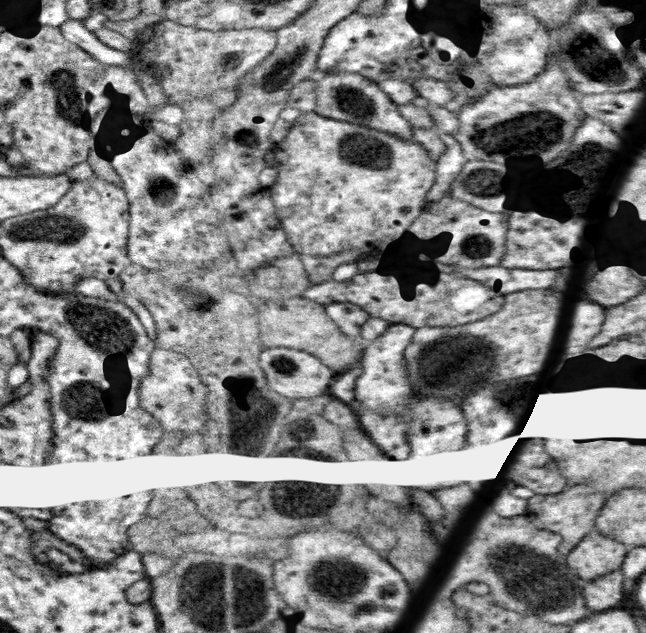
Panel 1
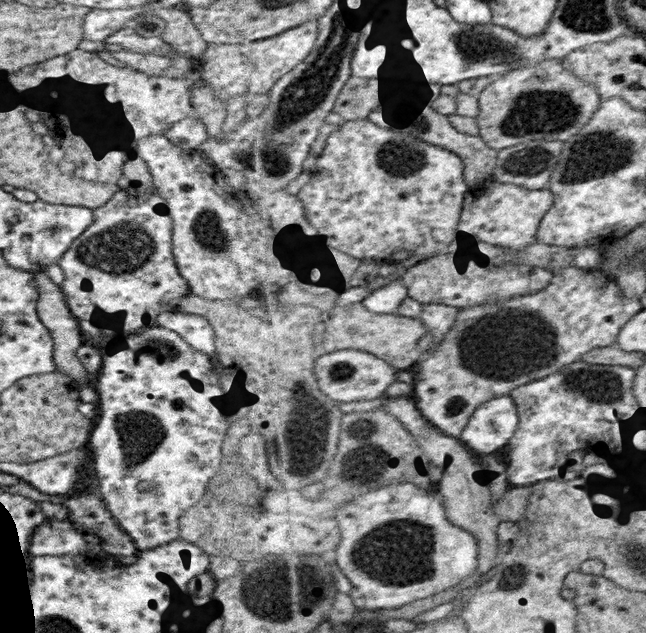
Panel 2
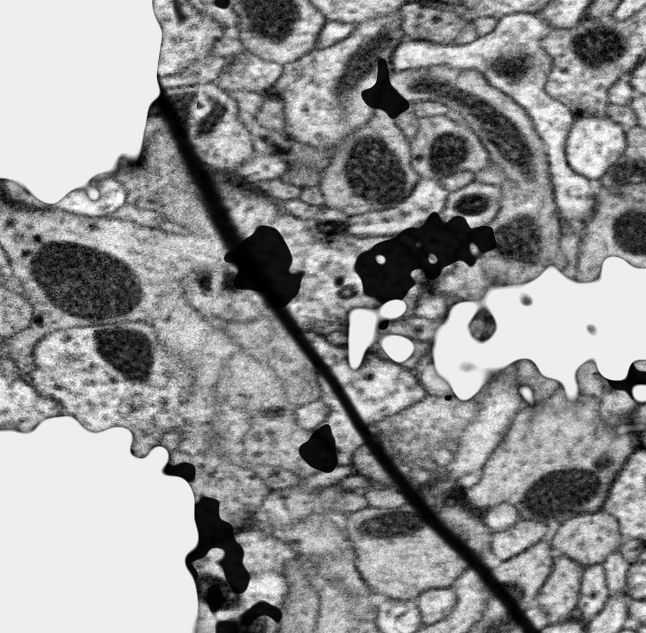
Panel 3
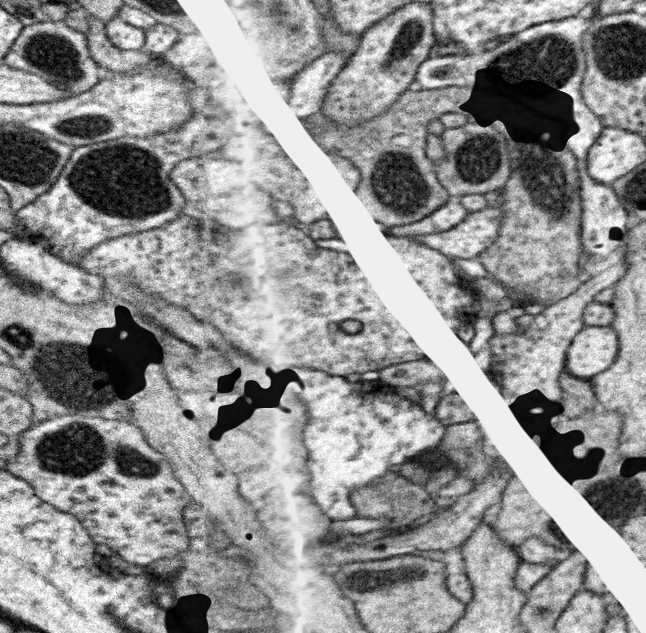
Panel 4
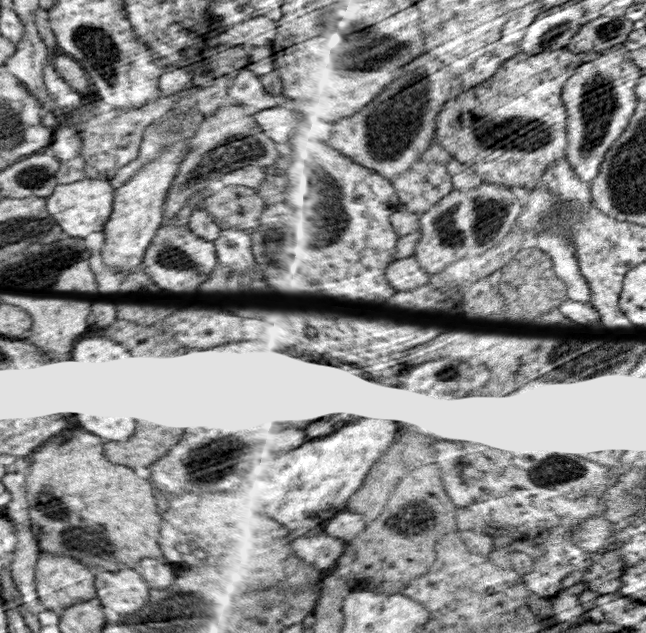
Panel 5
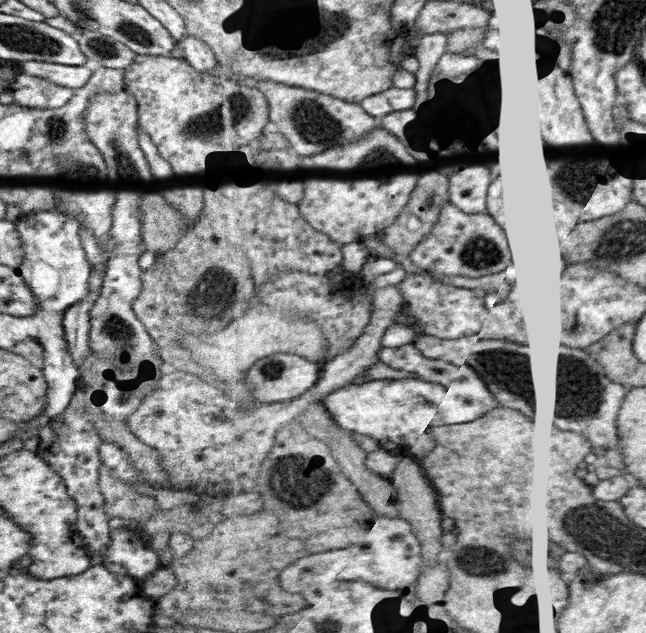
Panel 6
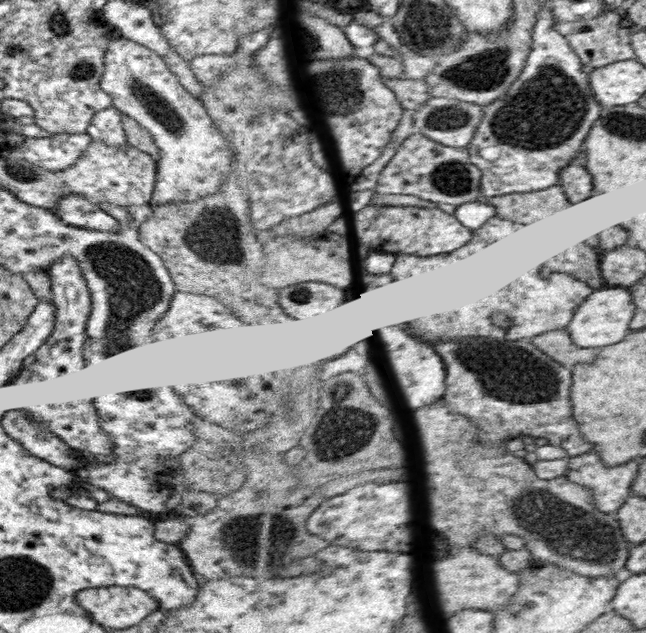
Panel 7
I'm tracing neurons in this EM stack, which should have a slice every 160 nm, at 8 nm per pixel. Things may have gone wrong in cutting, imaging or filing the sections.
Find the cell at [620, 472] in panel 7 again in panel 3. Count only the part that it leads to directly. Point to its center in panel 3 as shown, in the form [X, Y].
[509, 544]

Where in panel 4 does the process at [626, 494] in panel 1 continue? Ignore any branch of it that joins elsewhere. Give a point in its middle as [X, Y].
[645, 541]

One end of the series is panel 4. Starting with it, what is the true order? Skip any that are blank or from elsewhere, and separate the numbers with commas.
4, 3, 5, 6, 7, 1, 2

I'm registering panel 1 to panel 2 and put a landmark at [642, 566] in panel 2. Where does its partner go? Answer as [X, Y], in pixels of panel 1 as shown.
[537, 591]

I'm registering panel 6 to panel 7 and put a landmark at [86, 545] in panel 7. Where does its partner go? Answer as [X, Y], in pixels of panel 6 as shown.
[70, 609]

